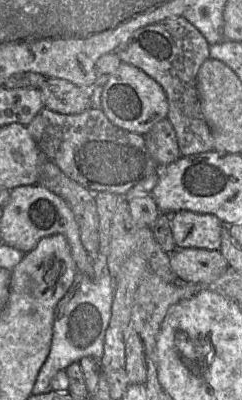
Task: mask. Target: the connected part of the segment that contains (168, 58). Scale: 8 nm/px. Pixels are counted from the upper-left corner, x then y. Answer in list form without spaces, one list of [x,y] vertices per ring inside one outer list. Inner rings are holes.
[[[178,16],[170,17],[138,29],[116,51],[123,63],[140,68],[163,87],[169,104],[167,119],[175,129],[182,156],[214,151],[214,138],[211,128],[202,113],[201,101],[197,90],[197,73],[201,65],[210,58],[209,48],[210,44],[202,33],[184,16]]]

